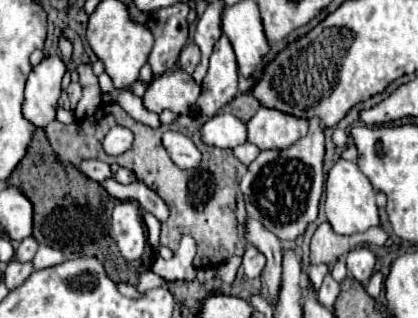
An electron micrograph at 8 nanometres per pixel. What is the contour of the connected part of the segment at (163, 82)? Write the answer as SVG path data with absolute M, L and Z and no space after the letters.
M169 70L149 82L141 100L145 108L155 114L161 114L163 110L189 114L195 108L199 92L201 84L197 84L187 72Z

